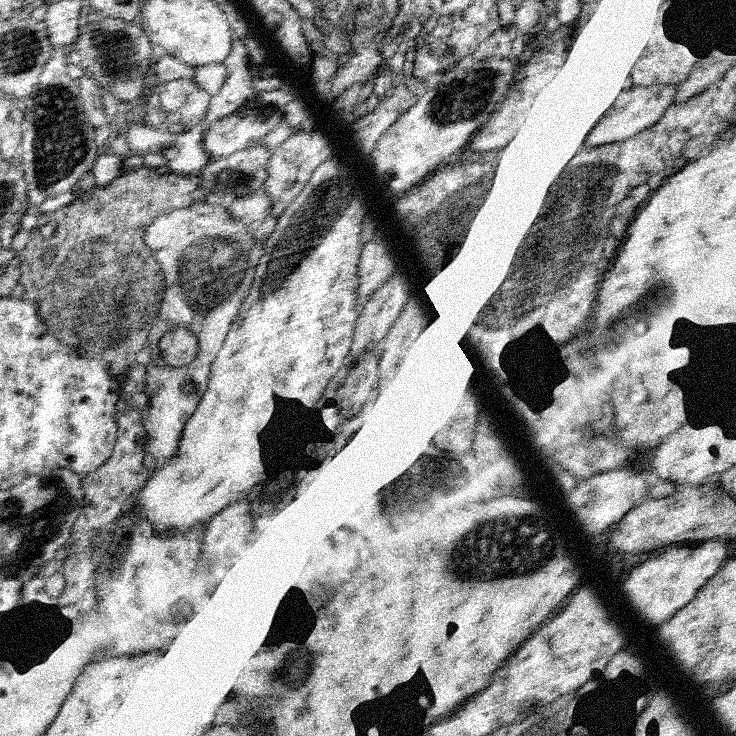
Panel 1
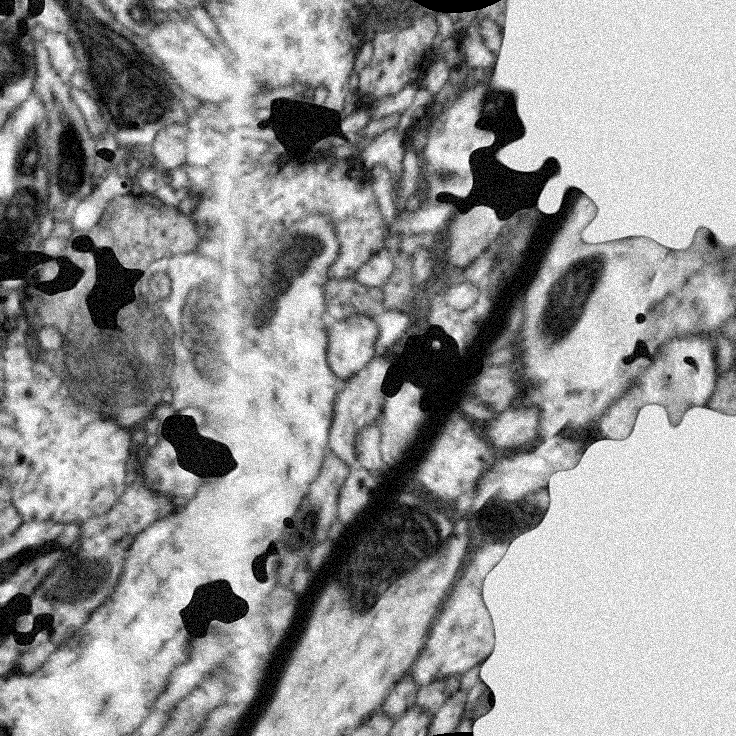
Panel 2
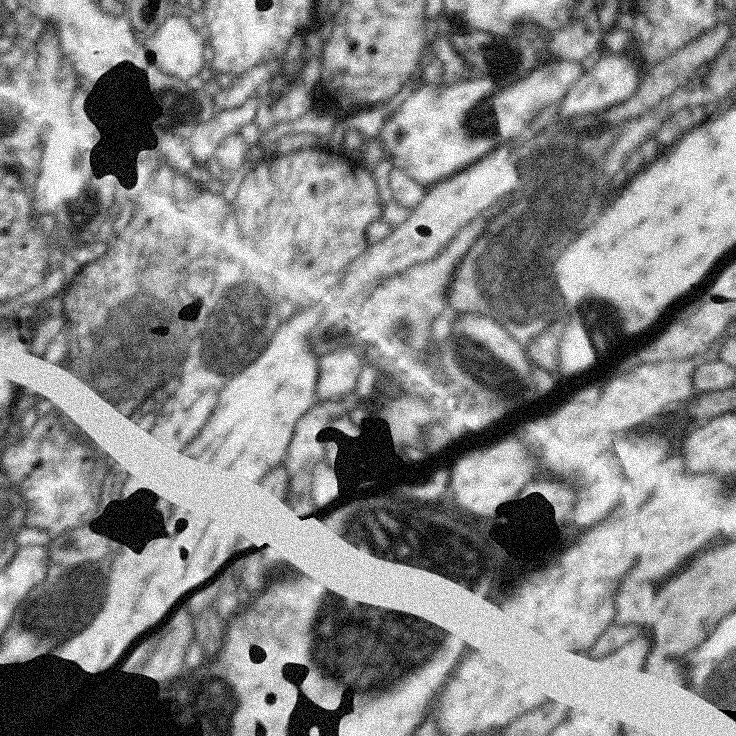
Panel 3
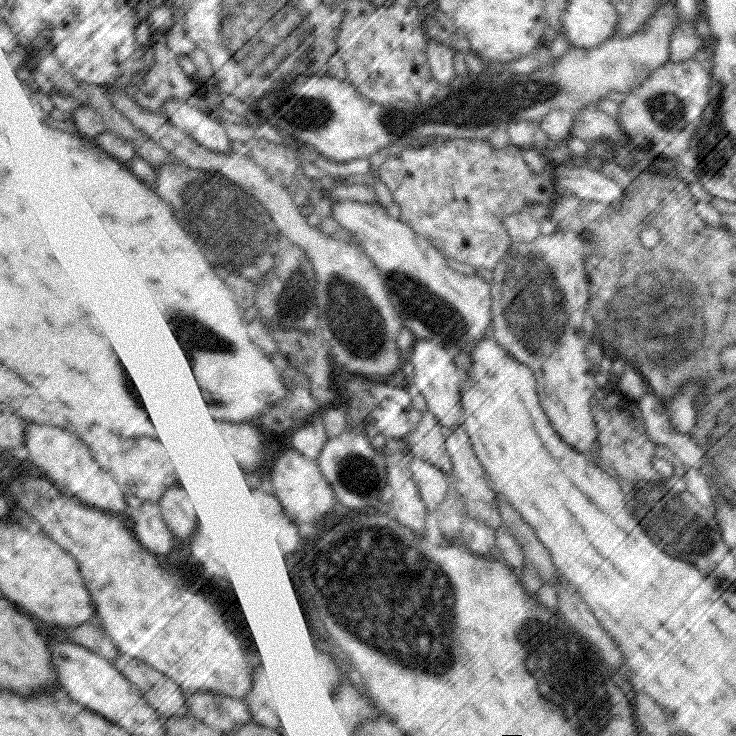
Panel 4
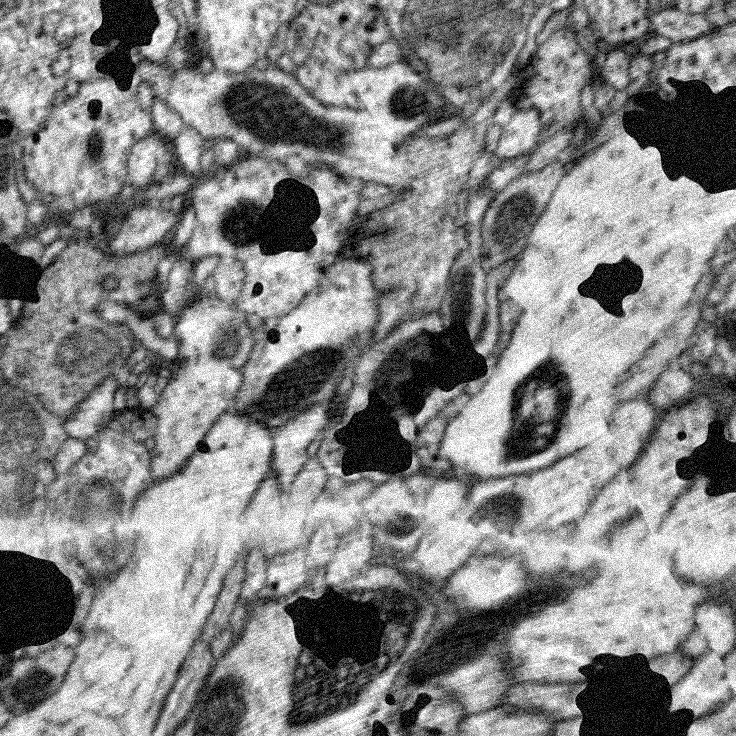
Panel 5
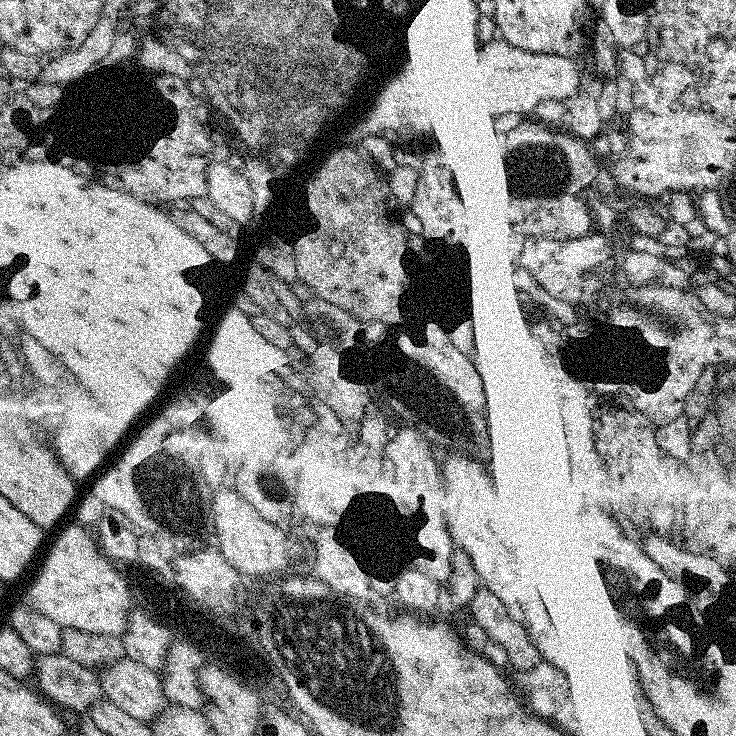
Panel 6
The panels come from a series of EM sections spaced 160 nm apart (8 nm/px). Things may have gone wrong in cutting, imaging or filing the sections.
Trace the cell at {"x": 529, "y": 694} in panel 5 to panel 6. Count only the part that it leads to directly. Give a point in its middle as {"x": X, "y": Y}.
{"x": 87, "y": 648}

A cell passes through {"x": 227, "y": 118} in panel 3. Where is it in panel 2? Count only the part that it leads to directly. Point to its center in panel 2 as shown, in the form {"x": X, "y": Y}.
{"x": 205, "y": 146}

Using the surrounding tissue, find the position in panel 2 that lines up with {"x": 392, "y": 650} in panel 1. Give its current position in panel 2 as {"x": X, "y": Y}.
{"x": 334, "y": 640}

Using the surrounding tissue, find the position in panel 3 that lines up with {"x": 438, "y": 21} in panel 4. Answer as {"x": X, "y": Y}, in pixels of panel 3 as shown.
{"x": 299, "y": 24}

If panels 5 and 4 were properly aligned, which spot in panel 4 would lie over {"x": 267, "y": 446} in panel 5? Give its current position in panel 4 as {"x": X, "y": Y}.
{"x": 482, "y": 422}

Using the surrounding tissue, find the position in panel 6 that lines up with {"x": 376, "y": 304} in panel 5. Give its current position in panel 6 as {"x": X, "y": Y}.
{"x": 360, "y": 265}

